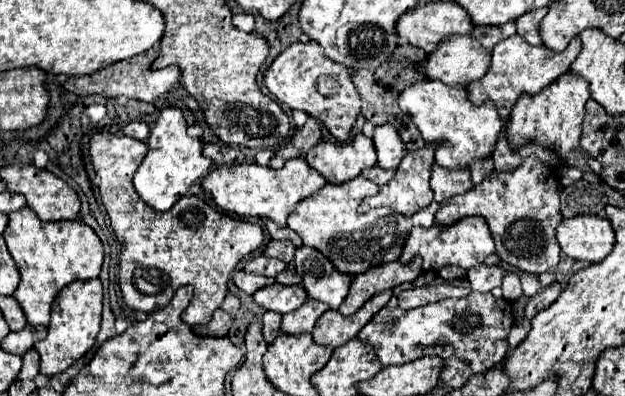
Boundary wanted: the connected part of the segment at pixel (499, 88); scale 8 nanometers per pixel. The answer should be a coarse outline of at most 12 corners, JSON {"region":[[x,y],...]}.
{"region":[[512,35],[490,51],[490,71],[468,99],[492,99],[502,119],[522,93],[540,93],[580,53]]}

